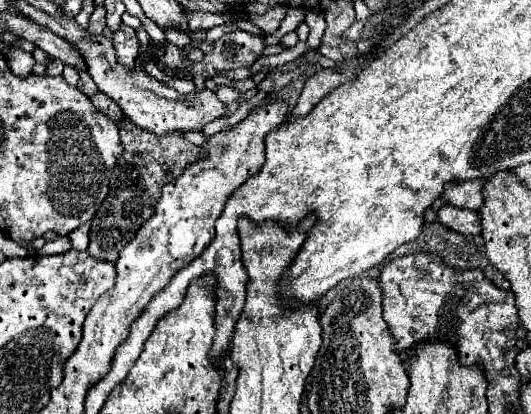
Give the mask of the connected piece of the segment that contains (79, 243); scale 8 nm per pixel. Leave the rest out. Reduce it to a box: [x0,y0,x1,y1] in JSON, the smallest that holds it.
[71,223,89,251]

